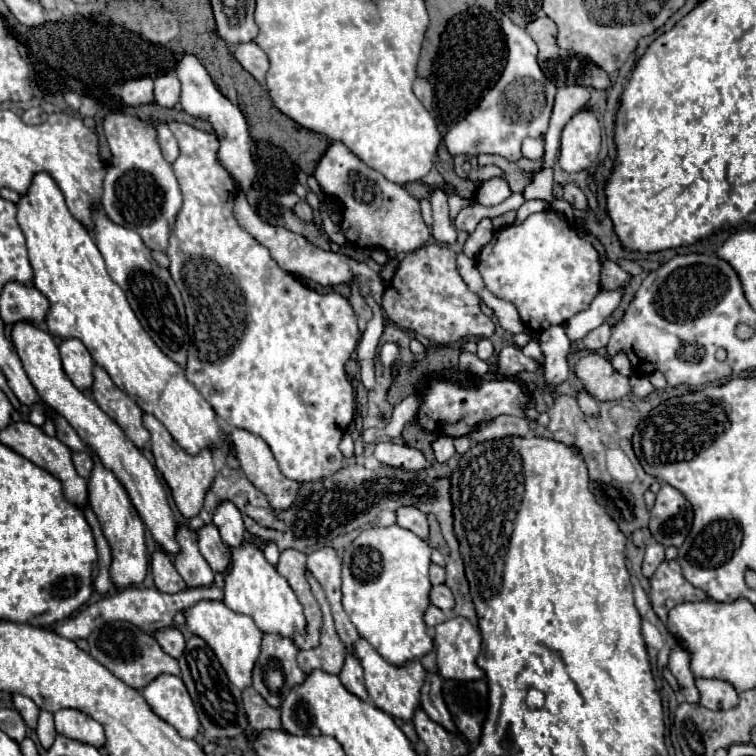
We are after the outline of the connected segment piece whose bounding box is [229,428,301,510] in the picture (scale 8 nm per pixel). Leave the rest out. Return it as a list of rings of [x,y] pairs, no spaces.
[[[231,430],[229,432],[229,440],[235,444],[235,452],[237,452],[237,460],[241,462],[241,468],[245,472],[245,476],[249,478],[249,482],[261,490],[269,502],[269,506],[273,510],[289,510],[293,506],[293,500],[297,500],[297,492],[299,492],[299,482],[295,480],[289,480],[281,474],[275,458],[273,458],[273,452],[271,448],[265,444],[265,440],[261,440],[259,436],[247,432],[247,430]]]

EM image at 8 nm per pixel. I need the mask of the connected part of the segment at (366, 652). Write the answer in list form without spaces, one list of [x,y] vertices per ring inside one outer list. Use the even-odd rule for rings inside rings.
[[[359,640],[355,644],[355,656],[359,658],[363,670],[365,670],[365,684],[367,684],[367,692],[369,692],[369,698],[371,702],[391,714],[393,718],[399,718],[403,722],[411,722],[413,714],[421,708],[421,684],[425,682],[425,668],[421,666],[421,662],[409,662],[407,666],[401,666],[401,668],[395,668],[391,664],[387,664],[379,652],[367,642],[367,640]]]

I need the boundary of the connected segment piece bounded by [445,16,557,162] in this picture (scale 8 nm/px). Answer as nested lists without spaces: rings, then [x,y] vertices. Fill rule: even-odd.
[[[507,16],[501,18],[501,28],[509,52],[507,66],[495,88],[483,96],[479,106],[447,132],[445,144],[453,156],[499,154],[509,162],[517,162],[523,158],[521,142],[525,138],[539,138],[545,134],[545,128],[549,128],[557,86],[541,72],[541,66],[537,64],[537,46],[531,36]]]

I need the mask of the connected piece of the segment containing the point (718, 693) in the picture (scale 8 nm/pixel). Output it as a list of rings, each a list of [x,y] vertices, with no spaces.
[[[695,680],[701,694],[699,704],[709,710],[729,710],[737,706],[737,692],[731,684],[721,680]]]

